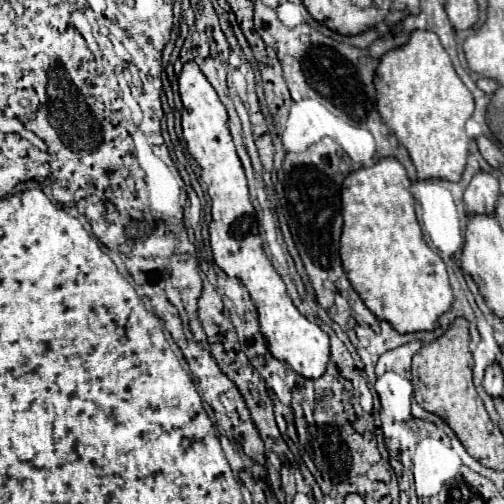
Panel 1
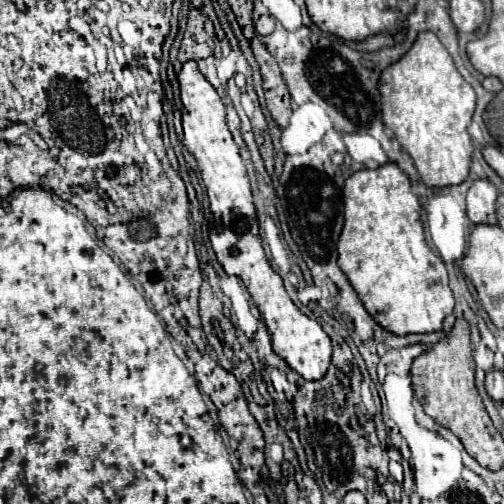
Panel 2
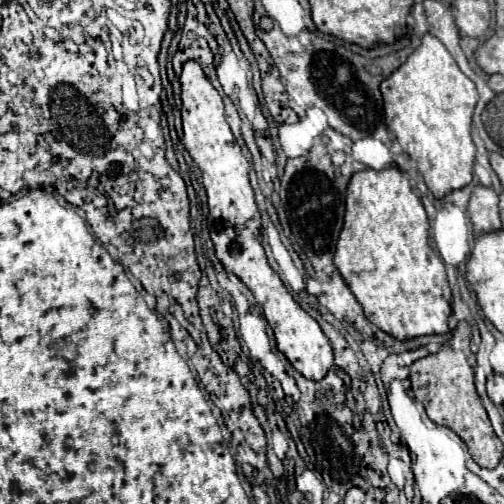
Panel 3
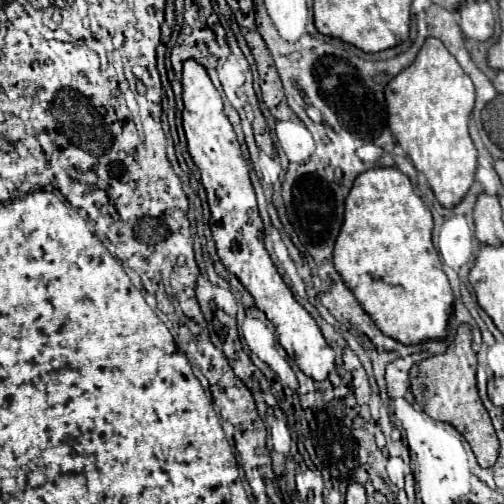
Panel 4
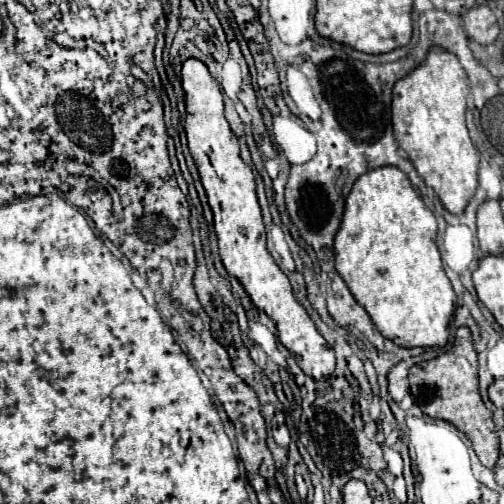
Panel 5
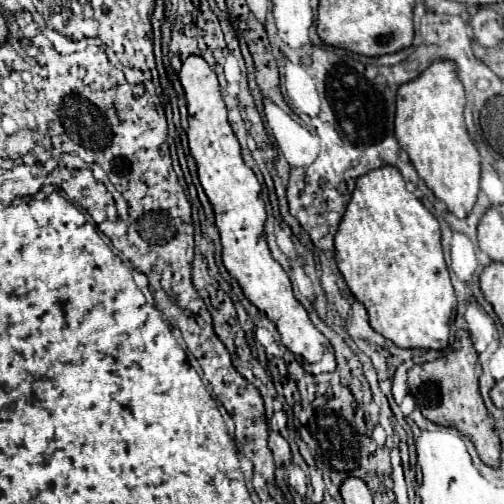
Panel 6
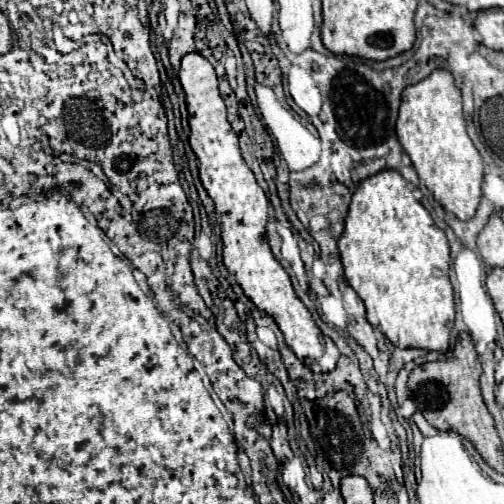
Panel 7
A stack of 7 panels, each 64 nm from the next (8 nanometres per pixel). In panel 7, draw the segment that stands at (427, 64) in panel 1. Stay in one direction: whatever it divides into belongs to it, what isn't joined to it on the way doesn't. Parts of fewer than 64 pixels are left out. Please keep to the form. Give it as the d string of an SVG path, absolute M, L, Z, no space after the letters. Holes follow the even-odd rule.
M434 70L426 80L408 86L402 92L402 104L400 104L400 114L398 114L398 122L396 122L396 134L398 140L404 148L404 152L410 156L418 176L420 176L420 184L424 184L430 194L434 196L434 200L448 212L452 212L454 216L458 216L460 220L472 220L478 204L480 204L480 196L482 196L482 178L484 178L484 162L480 152L476 150L476 146L472 144L472 140L466 134L466 120L462 114L462 96L460 96L460 88L454 84L454 78L450 72L446 70Z

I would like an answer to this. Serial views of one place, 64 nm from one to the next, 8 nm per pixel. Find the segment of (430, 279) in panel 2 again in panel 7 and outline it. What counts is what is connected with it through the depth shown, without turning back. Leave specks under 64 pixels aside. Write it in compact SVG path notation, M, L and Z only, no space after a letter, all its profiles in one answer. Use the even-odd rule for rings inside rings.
M384 170L384 172L378 172L376 176L370 176L368 180L360 182L358 190L352 196L352 204L348 208L348 214L346 214L344 232L342 232L340 240L338 240L338 248L340 248L346 280L358 292L358 296L364 300L364 306L366 306L366 312L368 312L368 322L374 328L378 328L398 348L422 348L422 350L448 352L448 348L450 348L450 332L454 328L454 292L452 292L452 284L450 284L450 278L448 278L448 270L450 270L450 246L448 246L448 238L434 224L434 220L428 214L428 210L412 196L412 190L408 188L408 182L396 170Z

